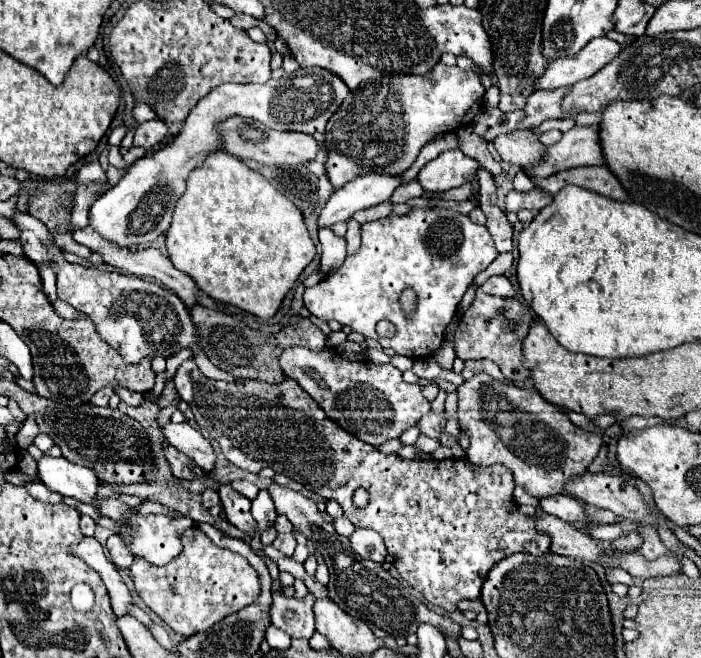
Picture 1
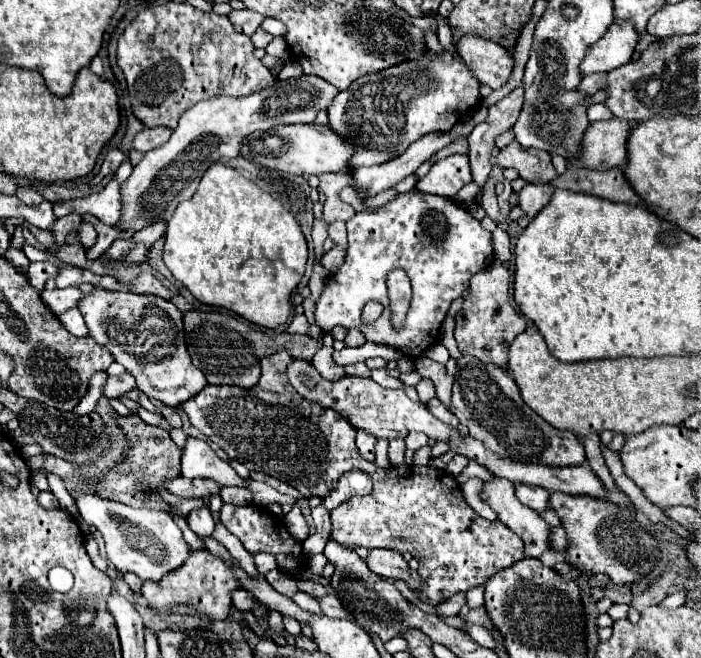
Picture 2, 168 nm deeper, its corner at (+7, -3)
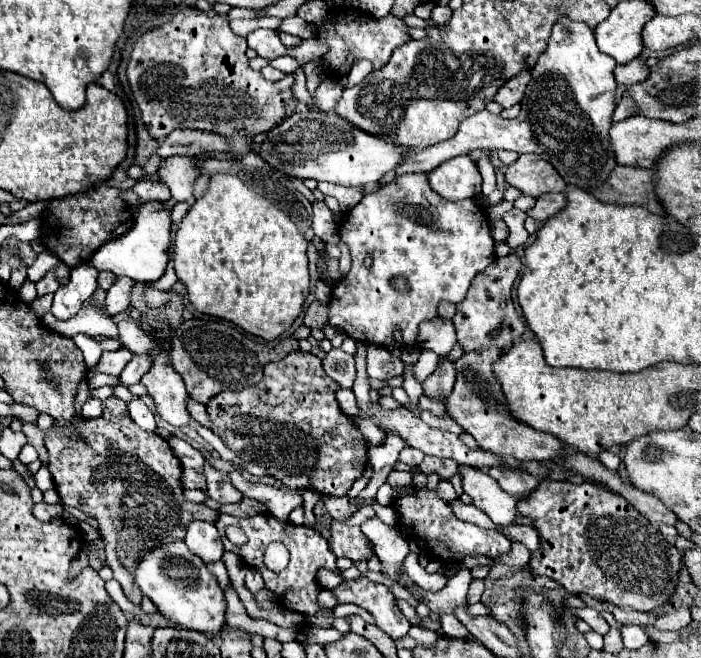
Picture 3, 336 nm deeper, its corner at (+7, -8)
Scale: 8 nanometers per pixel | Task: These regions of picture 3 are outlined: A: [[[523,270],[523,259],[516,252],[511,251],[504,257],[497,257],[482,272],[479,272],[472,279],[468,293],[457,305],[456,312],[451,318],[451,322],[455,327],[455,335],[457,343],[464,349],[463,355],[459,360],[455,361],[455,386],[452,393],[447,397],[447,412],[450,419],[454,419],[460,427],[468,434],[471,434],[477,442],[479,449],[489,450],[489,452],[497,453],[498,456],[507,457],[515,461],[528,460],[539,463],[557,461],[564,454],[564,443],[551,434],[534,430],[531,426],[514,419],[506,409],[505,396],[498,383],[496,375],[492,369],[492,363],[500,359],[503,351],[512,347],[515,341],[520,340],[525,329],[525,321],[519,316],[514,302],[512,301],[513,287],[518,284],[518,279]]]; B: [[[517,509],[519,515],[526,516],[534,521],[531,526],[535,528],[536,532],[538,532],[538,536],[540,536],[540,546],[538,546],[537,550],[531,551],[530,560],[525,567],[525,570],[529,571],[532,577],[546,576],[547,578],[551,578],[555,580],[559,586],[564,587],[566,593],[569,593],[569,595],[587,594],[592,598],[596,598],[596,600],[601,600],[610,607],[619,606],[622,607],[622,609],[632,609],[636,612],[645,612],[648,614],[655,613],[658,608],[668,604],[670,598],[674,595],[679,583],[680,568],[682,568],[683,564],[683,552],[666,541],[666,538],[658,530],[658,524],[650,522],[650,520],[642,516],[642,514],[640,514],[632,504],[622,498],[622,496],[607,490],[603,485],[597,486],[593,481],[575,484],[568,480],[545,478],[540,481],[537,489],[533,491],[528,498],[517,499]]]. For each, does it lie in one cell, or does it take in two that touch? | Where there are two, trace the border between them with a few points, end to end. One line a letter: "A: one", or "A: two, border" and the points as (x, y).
A: two, border (503, 350), (497, 346), (483, 346), (479, 350), (464, 351)
B: one

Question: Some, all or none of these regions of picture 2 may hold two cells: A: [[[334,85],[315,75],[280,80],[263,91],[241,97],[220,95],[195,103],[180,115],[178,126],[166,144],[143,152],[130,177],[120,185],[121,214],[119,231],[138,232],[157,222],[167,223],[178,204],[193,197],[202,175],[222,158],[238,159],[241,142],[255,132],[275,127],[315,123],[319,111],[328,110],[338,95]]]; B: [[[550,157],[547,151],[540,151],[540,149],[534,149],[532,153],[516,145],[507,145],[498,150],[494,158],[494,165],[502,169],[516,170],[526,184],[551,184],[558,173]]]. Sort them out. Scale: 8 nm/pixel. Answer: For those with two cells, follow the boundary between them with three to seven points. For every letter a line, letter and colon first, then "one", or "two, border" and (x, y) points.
A: one
B: one

